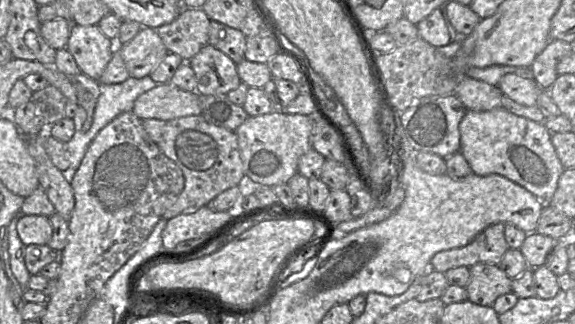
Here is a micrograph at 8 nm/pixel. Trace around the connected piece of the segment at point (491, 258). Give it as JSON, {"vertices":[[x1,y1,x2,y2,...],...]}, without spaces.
{"vertices":[[504,223,492,224,466,246,438,252,431,259,430,269,445,273,458,267,471,268,478,263,499,265,509,249,504,226]]}

